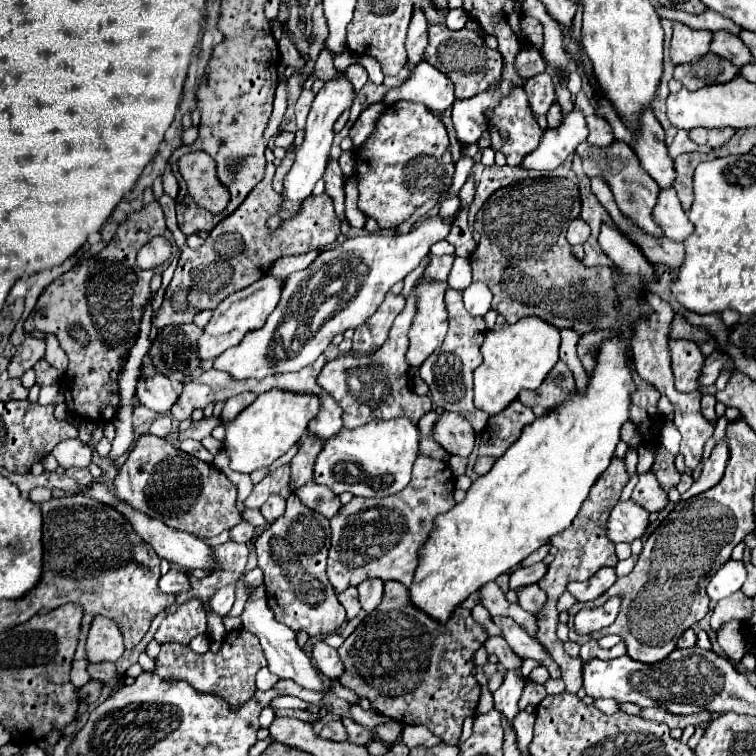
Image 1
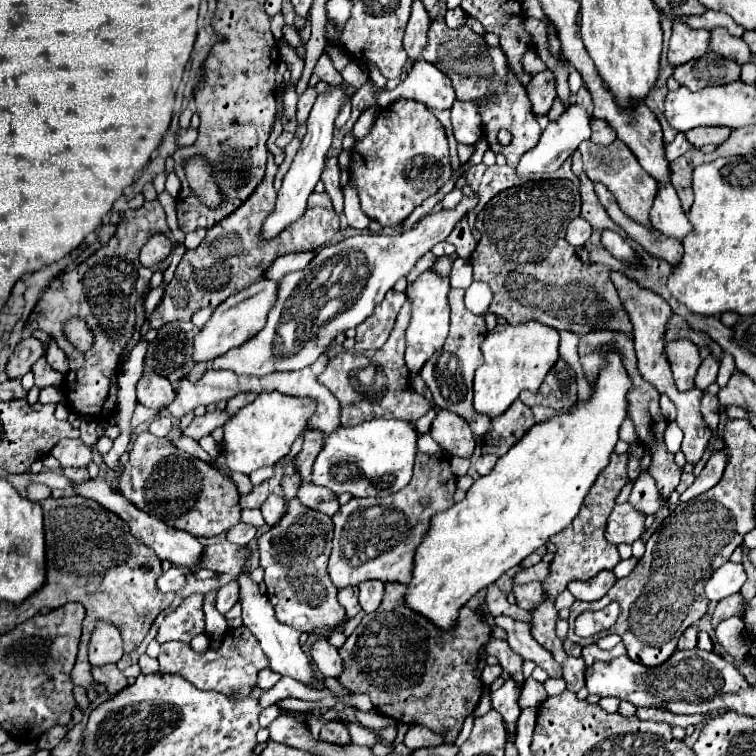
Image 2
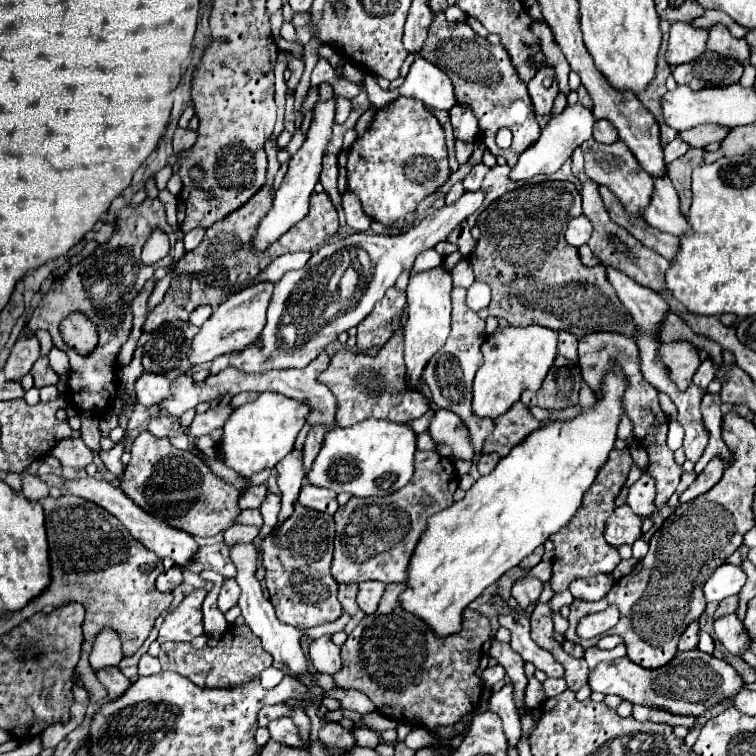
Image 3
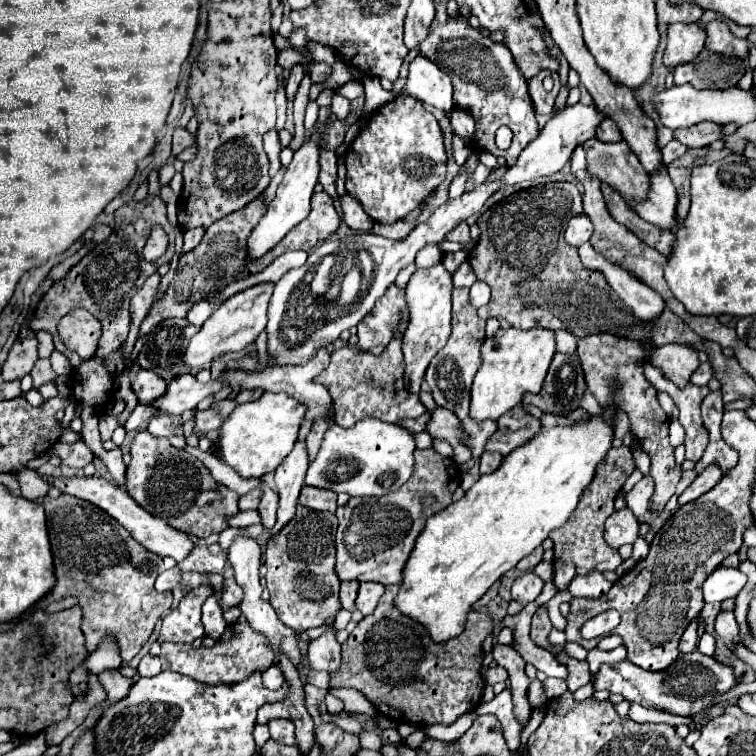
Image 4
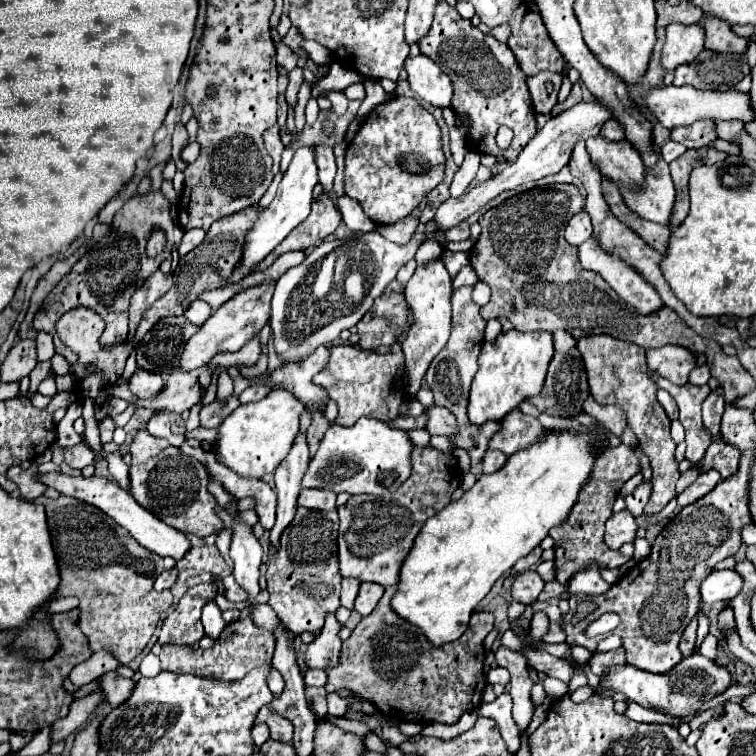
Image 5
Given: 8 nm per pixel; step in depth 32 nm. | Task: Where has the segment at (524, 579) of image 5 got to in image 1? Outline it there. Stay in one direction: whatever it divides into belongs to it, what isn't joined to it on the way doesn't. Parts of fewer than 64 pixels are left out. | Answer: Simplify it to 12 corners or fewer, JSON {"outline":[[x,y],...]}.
{"outline":[[538,584],[518,588],[518,604],[538,616],[546,596]]}

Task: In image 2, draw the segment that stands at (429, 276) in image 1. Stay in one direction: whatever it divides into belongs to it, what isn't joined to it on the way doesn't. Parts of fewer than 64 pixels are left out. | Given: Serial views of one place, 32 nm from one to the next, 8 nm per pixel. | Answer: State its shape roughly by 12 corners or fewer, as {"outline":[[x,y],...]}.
{"outline":[[450,256],[436,258],[430,272],[448,276],[452,270]]}

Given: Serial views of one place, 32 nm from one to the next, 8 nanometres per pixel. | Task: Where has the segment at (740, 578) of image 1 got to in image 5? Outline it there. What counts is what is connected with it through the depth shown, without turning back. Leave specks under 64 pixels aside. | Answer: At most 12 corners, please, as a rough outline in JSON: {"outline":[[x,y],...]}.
{"outline":[[714,570],[700,586],[702,602],[732,600],[744,578]]}

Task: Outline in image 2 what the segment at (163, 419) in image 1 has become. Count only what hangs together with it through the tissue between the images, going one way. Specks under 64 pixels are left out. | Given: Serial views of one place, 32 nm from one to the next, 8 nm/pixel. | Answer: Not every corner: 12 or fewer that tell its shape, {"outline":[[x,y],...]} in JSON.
{"outline":[[168,414],[156,416],[150,424],[154,436],[168,436],[172,430]]}

